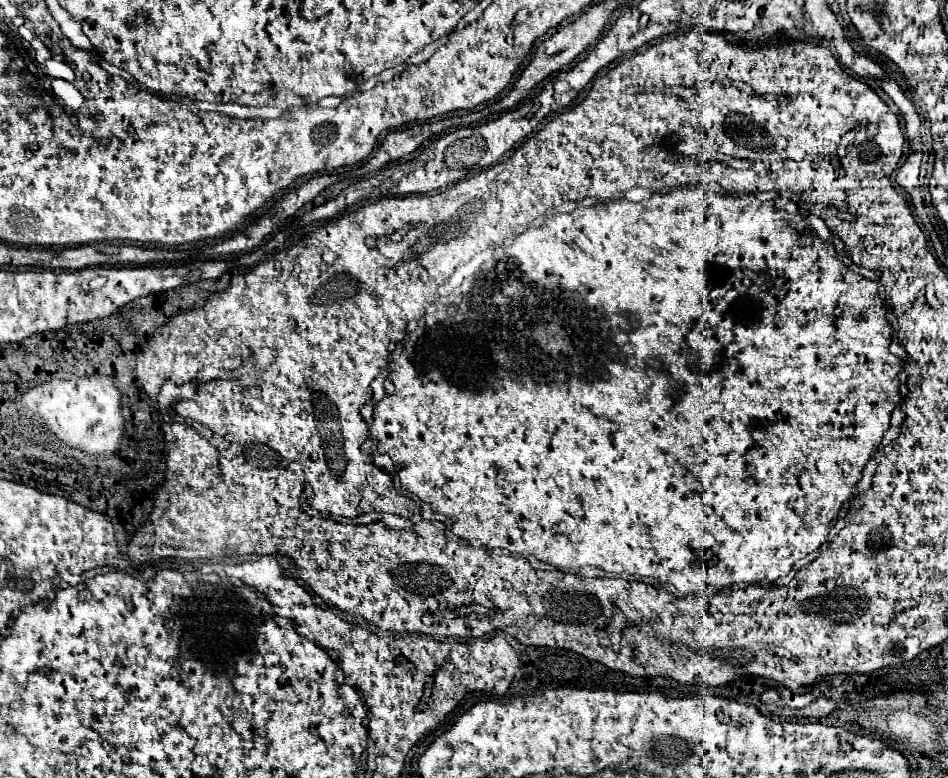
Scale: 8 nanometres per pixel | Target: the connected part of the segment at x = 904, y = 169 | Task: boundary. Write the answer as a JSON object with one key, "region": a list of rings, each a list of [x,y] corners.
{"region":[[[910,153],[904,165],[896,173],[896,183],[902,187],[906,193],[912,193],[918,187],[918,171],[920,171],[920,161],[922,153]]]}

